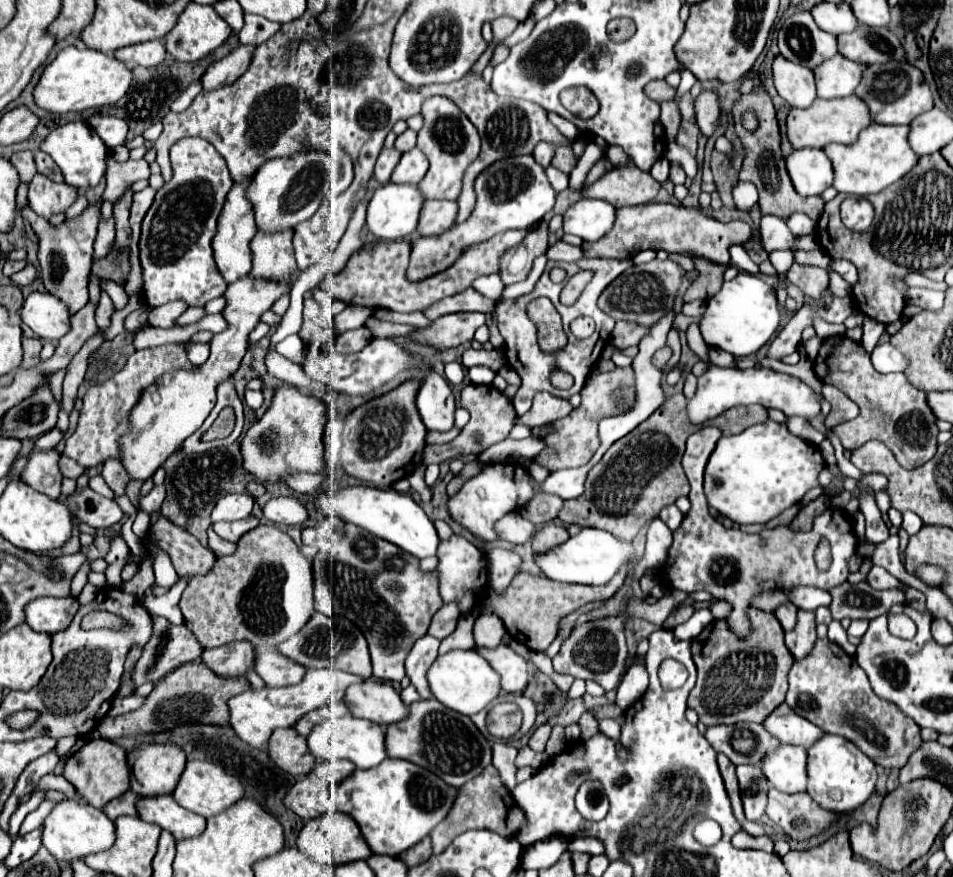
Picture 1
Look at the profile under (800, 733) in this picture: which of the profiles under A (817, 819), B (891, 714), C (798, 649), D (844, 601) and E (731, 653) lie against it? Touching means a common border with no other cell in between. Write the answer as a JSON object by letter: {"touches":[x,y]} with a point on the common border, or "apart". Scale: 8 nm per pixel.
{"A":"apart","B":{"touches":[804,717]},"C":"apart","D":"apart","E":{"touches":[772,711]}}

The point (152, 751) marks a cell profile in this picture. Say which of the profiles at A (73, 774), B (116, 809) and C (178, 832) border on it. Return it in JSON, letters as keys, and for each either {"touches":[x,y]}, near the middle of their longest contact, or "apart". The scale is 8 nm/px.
{"A":{"touches":[128,768]},"B":{"touches":[134,792]},"C":{"touches":[155,795]}}

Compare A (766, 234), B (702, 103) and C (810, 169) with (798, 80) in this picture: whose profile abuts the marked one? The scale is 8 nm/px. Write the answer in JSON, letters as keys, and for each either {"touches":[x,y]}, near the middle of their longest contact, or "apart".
{"A":"apart","B":"apart","C":"apart"}

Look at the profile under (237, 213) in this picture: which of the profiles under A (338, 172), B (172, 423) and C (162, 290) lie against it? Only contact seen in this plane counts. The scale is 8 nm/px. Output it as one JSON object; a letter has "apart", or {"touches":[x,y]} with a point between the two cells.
{"A":{"touches":[250,206]},"B":{"touches":[237,279]},"C":{"touches":[215,234]}}

